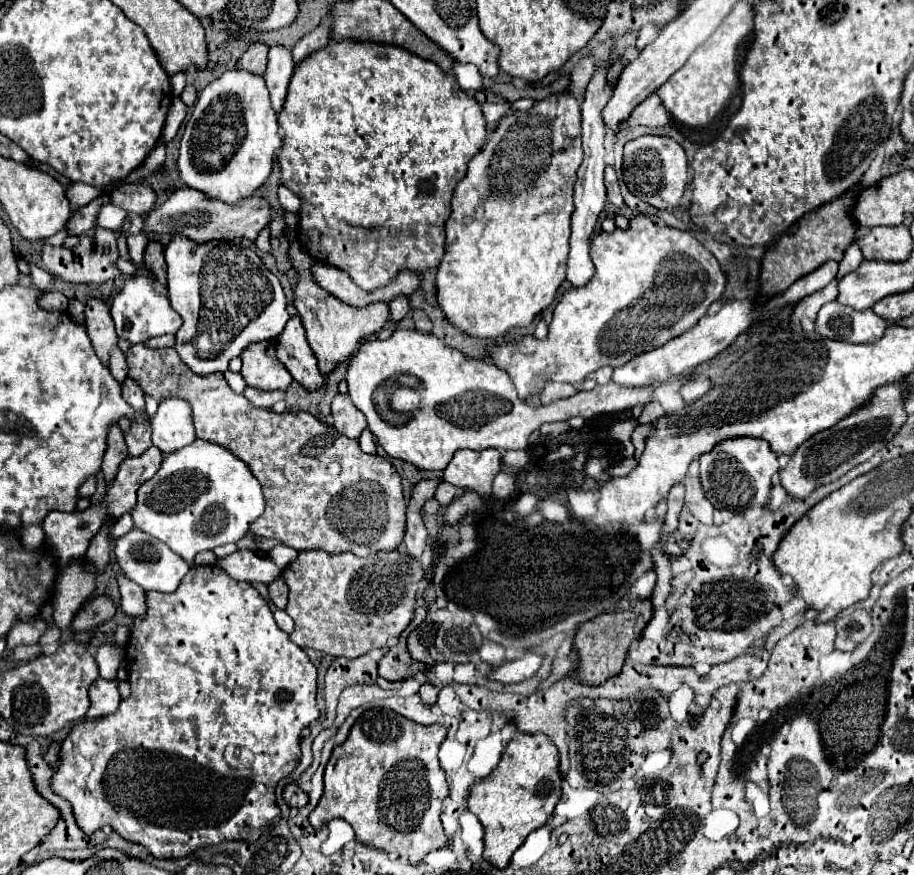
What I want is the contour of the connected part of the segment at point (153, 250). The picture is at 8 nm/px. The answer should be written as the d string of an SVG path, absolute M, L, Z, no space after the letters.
M150 242L144 252L146 268L156 276L160 284L166 286L166 262L164 262L164 246L160 242Z

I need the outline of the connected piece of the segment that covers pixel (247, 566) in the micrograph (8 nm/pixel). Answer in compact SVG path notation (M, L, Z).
M238 549L234 554L230 554L226 558L220 558L218 566L224 568L238 582L264 582L264 584L270 584L270 582L274 582L274 580L278 580L282 576L282 568L276 566L274 560L270 560L267 556L260 556L252 550L246 549Z

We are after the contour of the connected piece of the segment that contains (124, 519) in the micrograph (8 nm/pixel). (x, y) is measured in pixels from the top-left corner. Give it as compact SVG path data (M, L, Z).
M122 514L122 516L116 520L116 524L112 526L112 536L114 536L114 538L124 536L124 534L128 534L128 530L130 530L132 526L134 526L134 524L132 524L132 516L130 516L130 514Z

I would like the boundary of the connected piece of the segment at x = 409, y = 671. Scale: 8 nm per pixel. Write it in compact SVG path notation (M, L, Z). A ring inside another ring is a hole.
M404 636L400 638L398 644L394 644L388 654L378 662L378 674L386 680L404 680L414 676L418 670L422 670L424 664L412 660L406 648Z

